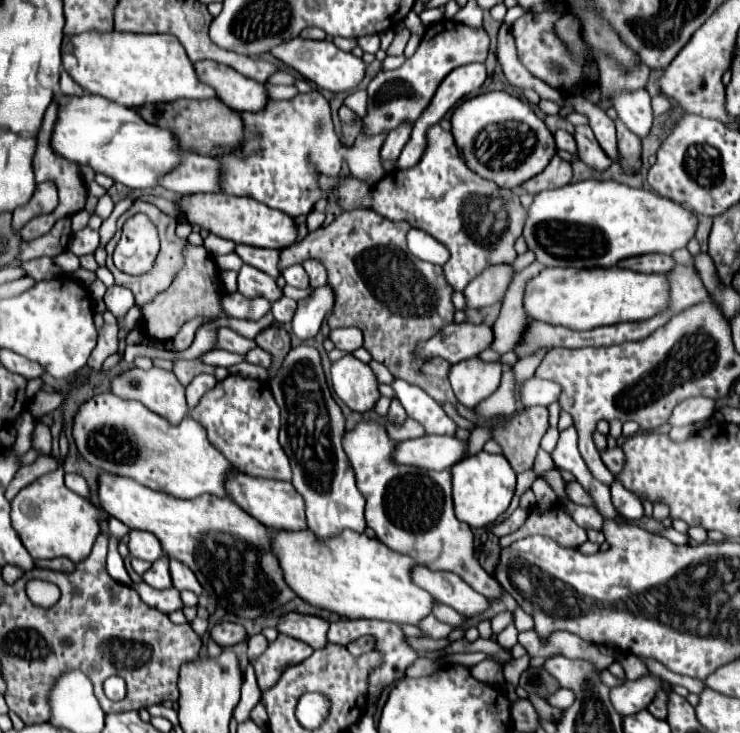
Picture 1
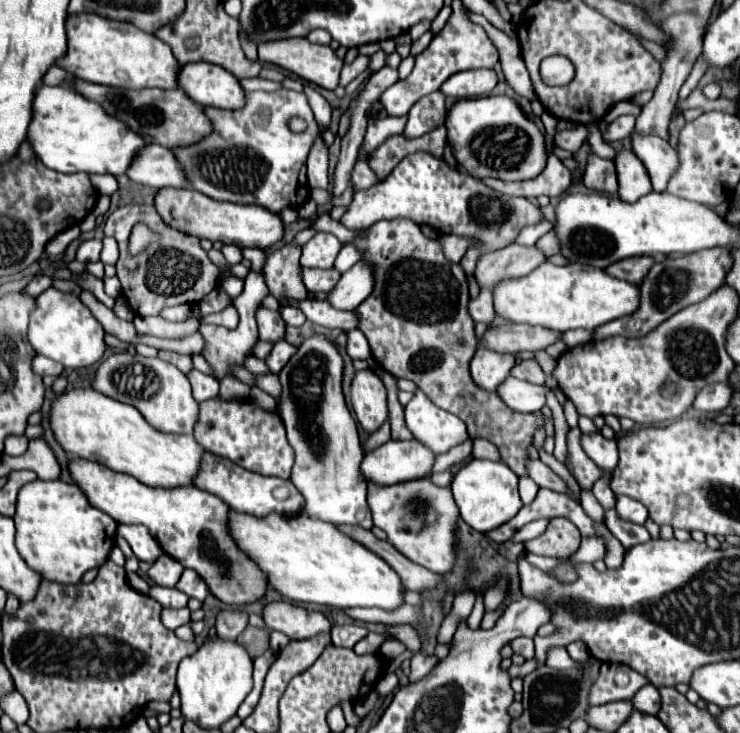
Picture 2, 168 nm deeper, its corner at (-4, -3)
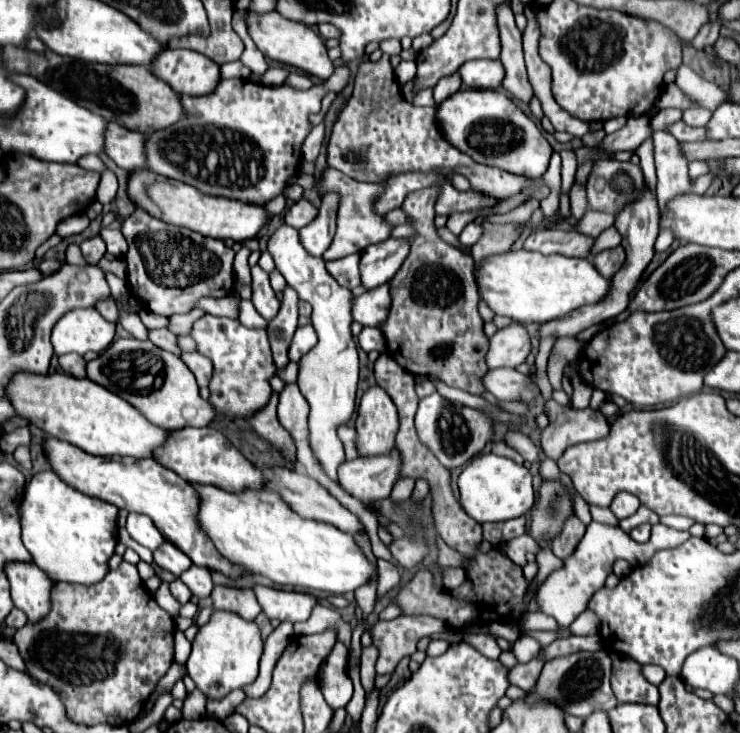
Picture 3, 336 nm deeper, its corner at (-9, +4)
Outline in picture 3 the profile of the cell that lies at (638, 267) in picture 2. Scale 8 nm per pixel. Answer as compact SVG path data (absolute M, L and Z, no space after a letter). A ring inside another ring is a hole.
M614 247L614 249L606 249L600 251L594 259L592 259L594 267L598 269L600 275L604 275L606 279L612 279L614 273L622 267L624 263L624 249L622 247Z

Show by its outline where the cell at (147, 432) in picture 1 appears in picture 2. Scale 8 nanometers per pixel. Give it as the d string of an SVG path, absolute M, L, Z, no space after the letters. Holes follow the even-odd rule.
M77 388L77 390L65 392L63 396L59 396L51 408L51 426L53 426L57 442L71 456L85 458L85 460L103 464L115 472L129 474L151 488L195 486L195 478L201 470L201 462L203 462L203 454L205 454L205 448L197 444L193 434L177 436L177 434L159 432L141 416L139 410L135 410L135 406L107 398L105 394L101 394L93 388Z

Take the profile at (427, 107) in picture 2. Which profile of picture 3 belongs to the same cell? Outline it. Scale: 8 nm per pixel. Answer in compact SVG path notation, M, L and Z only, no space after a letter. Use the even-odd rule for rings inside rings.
M458 73L448 75L448 77L442 77L442 79L436 83L436 87L434 87L436 105L440 105L444 99L448 99L452 93L456 93L460 87L462 87L462 79L460 79Z

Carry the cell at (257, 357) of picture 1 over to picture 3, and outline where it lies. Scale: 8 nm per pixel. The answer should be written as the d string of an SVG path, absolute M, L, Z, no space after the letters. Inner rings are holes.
M310 323L298 327L290 345L290 361L300 361L302 355L306 355L316 343L318 343L318 335Z

